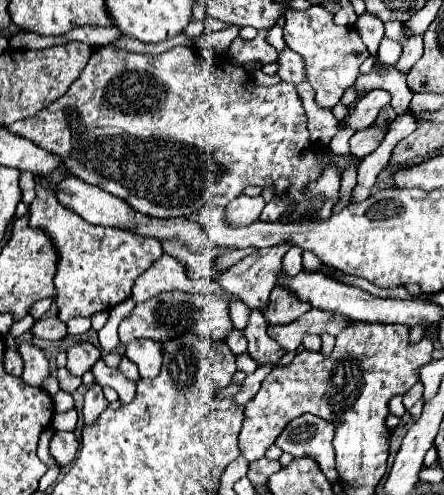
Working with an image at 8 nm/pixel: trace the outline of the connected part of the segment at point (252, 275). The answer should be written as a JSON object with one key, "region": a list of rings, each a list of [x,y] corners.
{"region":[[[279,243],[275,247],[253,251],[251,255],[247,255],[243,261],[239,261],[237,265],[233,265],[229,271],[225,271],[221,275],[221,279],[219,279],[221,289],[237,295],[251,311],[265,313],[265,309],[269,305],[269,293],[277,285],[277,275],[281,271],[281,259],[289,251],[289,247],[293,247],[293,243]]]}

